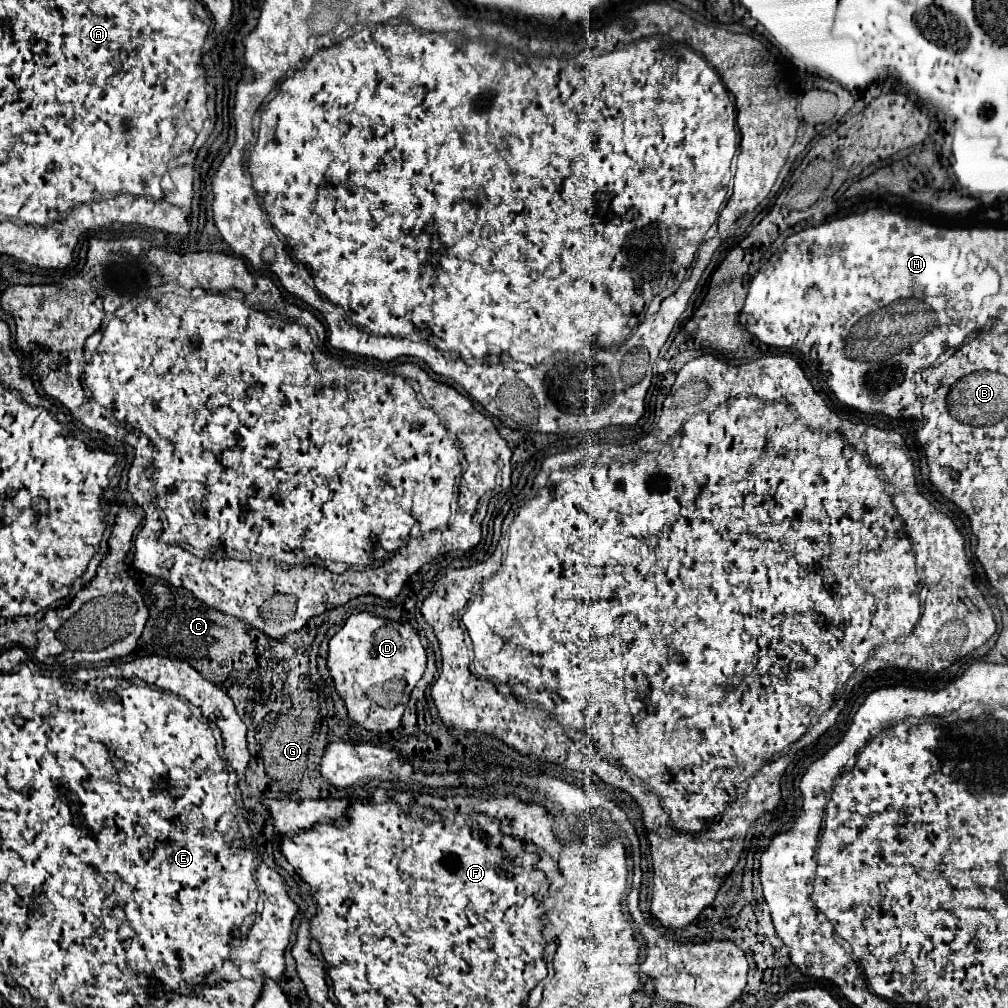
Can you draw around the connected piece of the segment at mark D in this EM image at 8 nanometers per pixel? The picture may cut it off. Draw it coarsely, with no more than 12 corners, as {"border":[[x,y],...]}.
{"border":[[352,614],[328,668],[348,716],[396,730],[426,650],[412,626]]}

